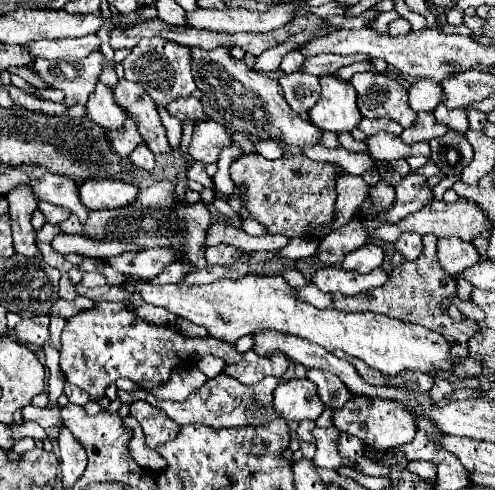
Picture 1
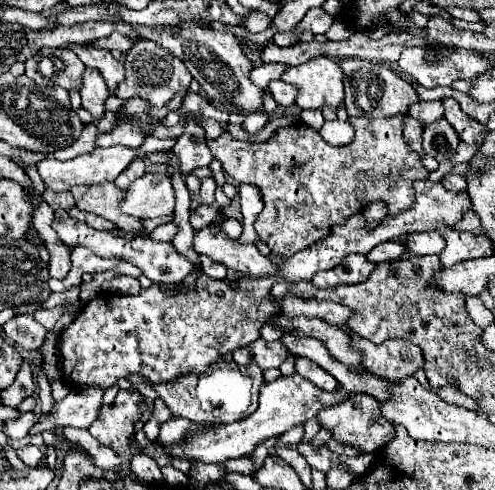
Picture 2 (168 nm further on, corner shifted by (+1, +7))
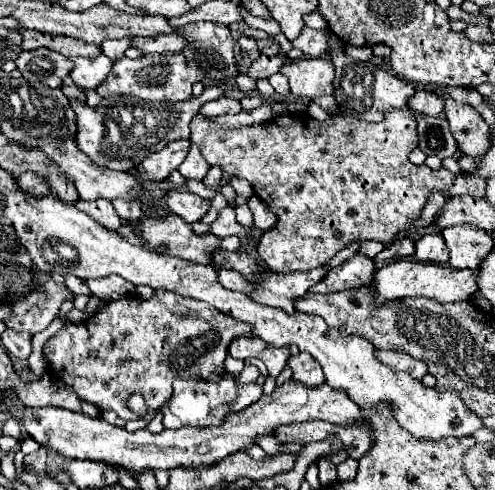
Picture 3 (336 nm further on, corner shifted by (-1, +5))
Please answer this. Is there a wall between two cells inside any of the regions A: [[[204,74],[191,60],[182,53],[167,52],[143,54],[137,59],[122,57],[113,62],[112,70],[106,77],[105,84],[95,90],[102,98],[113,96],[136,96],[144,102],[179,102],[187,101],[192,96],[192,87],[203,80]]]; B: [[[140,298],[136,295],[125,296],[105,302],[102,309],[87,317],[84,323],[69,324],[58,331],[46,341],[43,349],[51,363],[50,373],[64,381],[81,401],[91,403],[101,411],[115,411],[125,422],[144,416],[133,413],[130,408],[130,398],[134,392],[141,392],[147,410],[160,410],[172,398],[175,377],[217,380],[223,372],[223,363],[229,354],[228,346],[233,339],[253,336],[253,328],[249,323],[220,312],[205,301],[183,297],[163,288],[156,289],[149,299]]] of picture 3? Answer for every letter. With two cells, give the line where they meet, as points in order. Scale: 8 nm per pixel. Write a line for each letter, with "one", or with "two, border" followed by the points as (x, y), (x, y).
A: one
B: one

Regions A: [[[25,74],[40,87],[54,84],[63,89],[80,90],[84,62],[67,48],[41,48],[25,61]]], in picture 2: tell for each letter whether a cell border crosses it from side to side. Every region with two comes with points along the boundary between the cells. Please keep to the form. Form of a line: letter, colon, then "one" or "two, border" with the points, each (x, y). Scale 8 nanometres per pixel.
A: one

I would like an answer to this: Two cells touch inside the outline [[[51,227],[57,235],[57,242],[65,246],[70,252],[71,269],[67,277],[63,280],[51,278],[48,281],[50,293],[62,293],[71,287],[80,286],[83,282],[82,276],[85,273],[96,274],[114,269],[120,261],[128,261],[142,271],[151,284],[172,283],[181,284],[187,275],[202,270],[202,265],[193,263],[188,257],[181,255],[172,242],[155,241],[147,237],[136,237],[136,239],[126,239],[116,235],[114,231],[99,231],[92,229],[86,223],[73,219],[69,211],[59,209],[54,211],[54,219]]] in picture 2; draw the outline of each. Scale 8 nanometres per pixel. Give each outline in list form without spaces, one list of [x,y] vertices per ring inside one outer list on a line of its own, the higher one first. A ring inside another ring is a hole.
[[[59,209],[54,211],[54,219],[51,227],[57,235],[57,242],[65,246],[69,252],[73,252],[74,248],[89,249],[90,252],[96,254],[97,257],[103,259],[119,259],[119,261],[128,261],[142,271],[151,284],[172,283],[181,284],[187,275],[202,270],[202,265],[193,263],[188,257],[181,255],[172,242],[155,241],[147,237],[136,237],[136,239],[126,239],[116,235],[114,231],[99,231],[92,229],[86,223],[73,219],[69,215],[69,211]]]
[[[74,248],[71,256],[71,269],[63,280],[51,278],[48,281],[50,293],[62,293],[71,287],[80,286],[83,282],[82,276],[85,273],[96,274],[103,271],[110,271],[119,264],[119,259],[103,259],[96,254],[83,248]]]

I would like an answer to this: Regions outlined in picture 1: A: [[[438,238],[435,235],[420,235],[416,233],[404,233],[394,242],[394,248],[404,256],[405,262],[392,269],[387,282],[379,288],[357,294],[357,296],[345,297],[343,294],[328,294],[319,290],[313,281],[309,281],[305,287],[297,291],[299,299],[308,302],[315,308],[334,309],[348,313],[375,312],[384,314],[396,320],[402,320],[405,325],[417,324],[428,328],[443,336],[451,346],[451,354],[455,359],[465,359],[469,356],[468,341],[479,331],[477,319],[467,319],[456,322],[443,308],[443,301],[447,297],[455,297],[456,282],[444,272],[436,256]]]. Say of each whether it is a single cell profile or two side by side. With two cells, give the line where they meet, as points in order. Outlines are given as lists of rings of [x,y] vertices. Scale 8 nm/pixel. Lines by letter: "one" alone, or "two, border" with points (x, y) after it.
A: two, border (422, 235), (420, 252), (414, 259), (405, 261)

